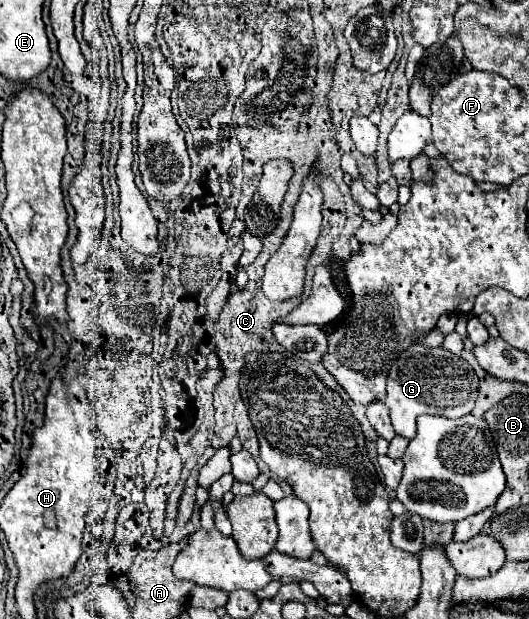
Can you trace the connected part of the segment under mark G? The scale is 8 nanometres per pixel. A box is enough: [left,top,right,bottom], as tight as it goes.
[385,345,479,439]

